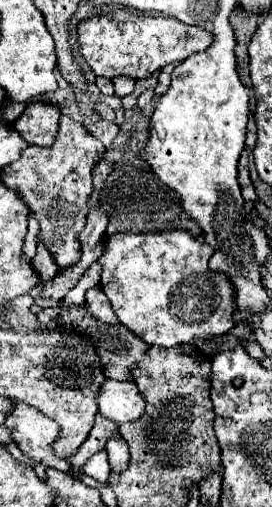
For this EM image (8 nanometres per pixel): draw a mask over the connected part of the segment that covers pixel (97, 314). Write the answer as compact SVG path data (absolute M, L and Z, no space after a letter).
M93 287L85 293L87 297L87 311L97 319L97 321L105 321L105 323L119 323L119 319L115 317L115 311L111 309L111 303L107 299L107 295L103 293L103 289Z

